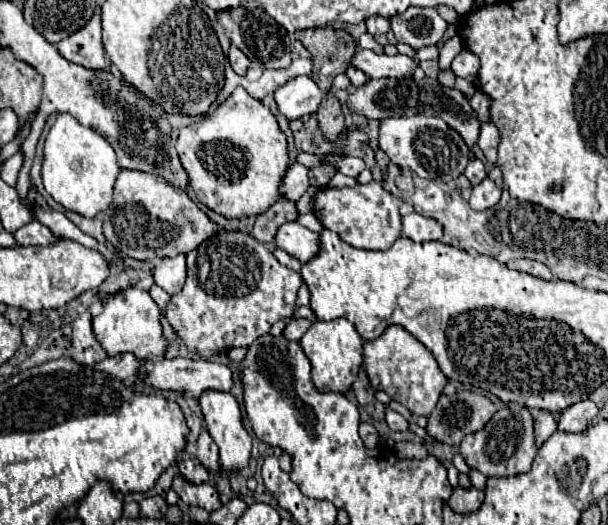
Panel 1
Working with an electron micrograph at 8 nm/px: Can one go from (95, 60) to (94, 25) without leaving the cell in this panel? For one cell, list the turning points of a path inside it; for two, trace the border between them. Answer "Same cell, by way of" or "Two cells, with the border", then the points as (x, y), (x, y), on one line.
Same cell, by way of (96, 57)

